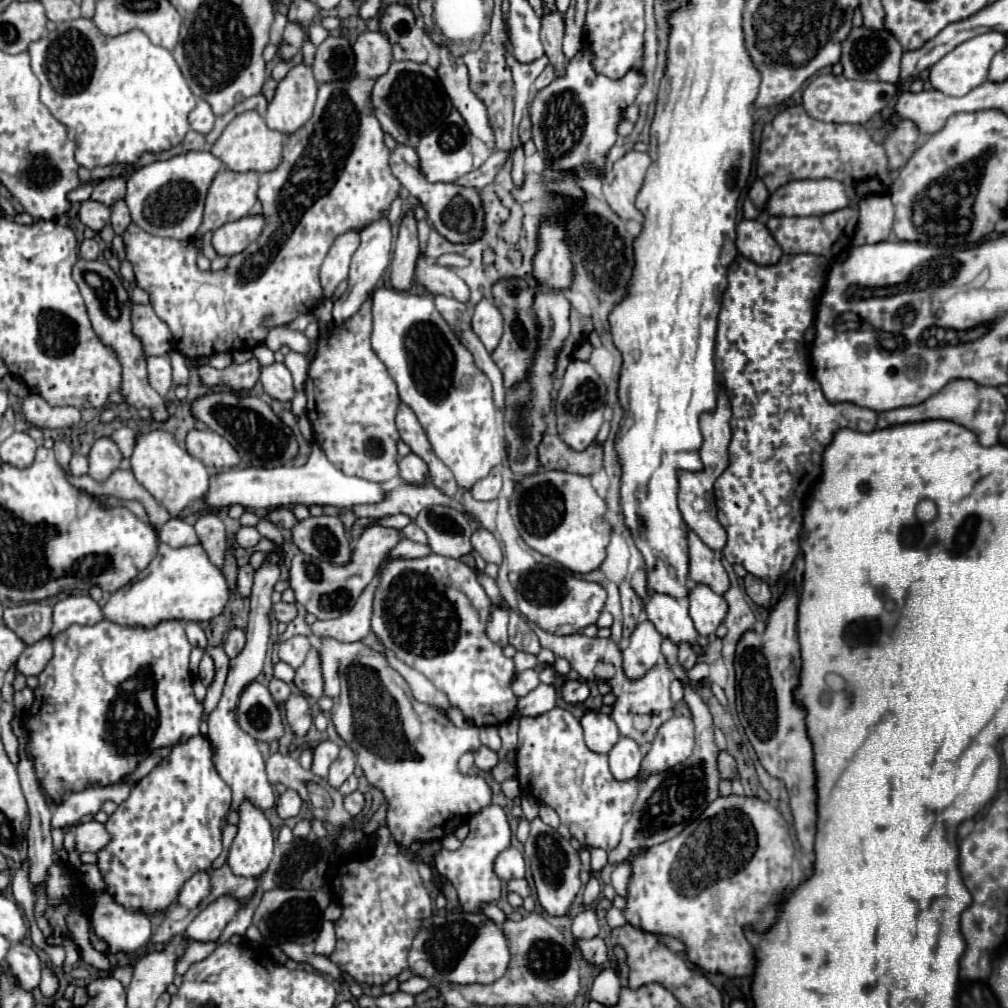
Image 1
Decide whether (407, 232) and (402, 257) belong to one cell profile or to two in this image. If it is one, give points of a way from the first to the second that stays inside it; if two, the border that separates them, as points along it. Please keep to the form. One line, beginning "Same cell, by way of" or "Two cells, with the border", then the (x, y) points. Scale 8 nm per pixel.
Same cell, by way of (403, 245)

